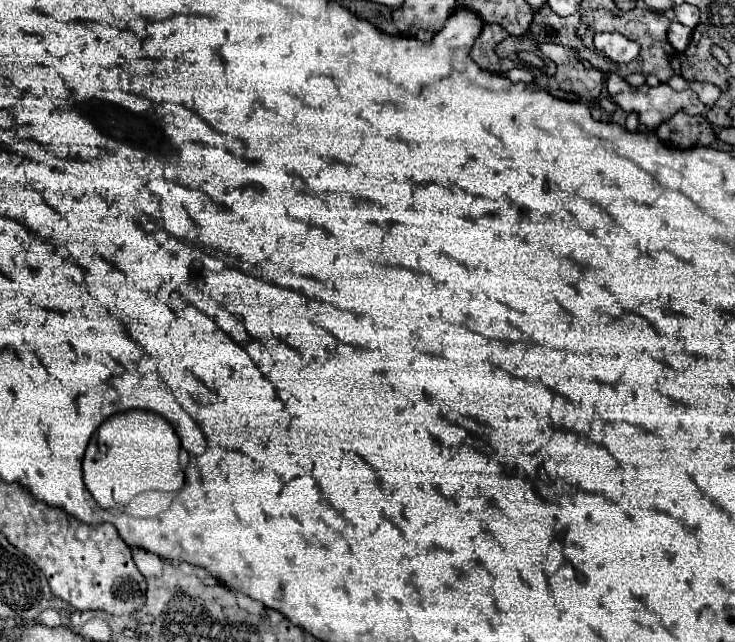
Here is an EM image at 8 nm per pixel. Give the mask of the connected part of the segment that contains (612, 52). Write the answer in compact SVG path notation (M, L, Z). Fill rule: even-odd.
M596 33L594 47L614 63L630 63L640 55L640 45L618 33Z

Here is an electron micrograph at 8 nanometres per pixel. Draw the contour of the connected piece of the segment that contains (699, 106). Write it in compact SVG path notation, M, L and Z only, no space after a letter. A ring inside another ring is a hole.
M610 73L608 75L608 81L606 81L606 87L608 87L608 93L610 97L614 99L614 103L618 107L622 107L626 113L636 113L638 115L638 121L648 127L648 129L656 129L662 121L670 119L676 111L688 111L688 115L700 115L704 111L704 103L698 99L698 95L692 91L692 89L686 89L686 91L674 91L670 89L666 83L660 83L658 87L648 87L648 85L642 85L642 87L630 87L624 79L620 79L616 73Z

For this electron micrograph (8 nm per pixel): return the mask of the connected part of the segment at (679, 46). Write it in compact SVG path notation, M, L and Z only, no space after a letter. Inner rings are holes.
M674 21L674 23L670 25L670 29L668 29L668 41L670 41L670 45L672 45L676 51L680 51L680 53L688 47L690 35L692 35L692 29L686 27L686 25L682 25L682 23L678 23L678 21Z

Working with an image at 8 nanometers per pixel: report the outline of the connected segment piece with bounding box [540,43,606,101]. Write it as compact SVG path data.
M542 43L540 51L558 67L554 77L542 77L544 89L552 97L564 101L582 101L582 95L590 95L590 91L594 91L594 99L600 97L606 81L604 71L584 67L576 53L564 45Z

